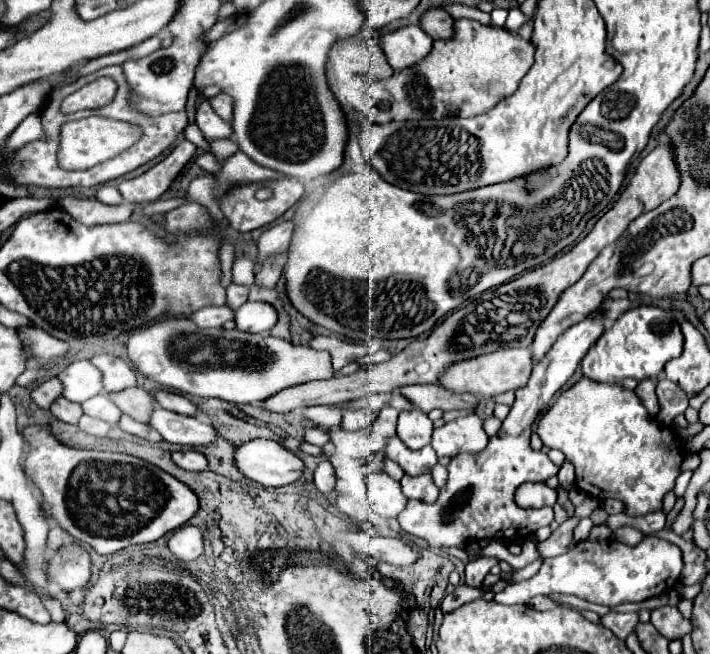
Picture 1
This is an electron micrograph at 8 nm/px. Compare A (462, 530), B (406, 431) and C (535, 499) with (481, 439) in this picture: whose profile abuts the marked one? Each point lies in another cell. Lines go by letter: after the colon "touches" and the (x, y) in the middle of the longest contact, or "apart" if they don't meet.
A: touches (474, 452)
B: touches (431, 435)
C: apart

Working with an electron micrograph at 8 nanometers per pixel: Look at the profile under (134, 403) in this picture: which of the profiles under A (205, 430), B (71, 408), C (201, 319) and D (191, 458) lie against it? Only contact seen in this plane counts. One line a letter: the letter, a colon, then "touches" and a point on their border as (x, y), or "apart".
A: touches (151, 414)
B: apart
C: apart
D: apart

